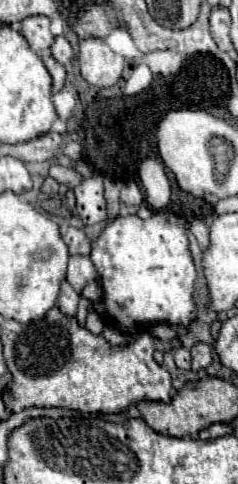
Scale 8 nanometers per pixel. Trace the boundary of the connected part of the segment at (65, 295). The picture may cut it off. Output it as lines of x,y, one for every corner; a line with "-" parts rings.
64,279
64,283
60,283
59,293
56,305
60,311
64,311
66,315
76,315
80,295
72,289
68,279

